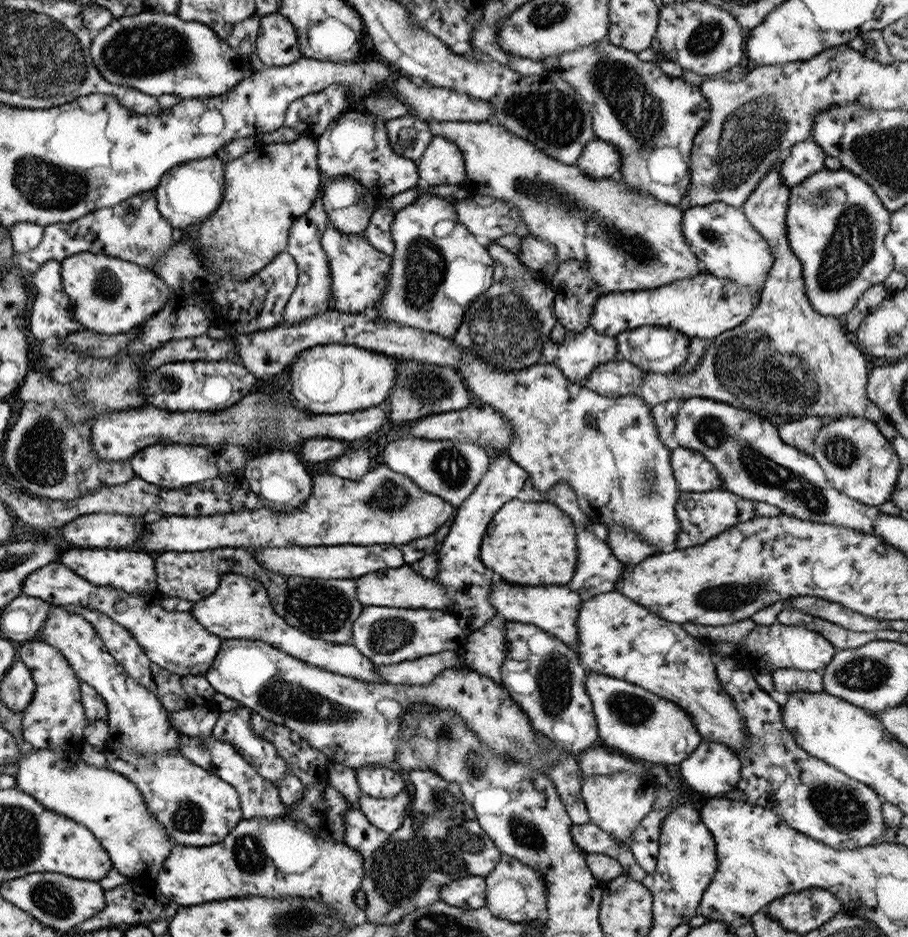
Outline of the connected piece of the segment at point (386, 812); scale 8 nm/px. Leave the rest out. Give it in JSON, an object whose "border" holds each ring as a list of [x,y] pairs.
{"border":[[[401,790],[393,798],[371,798],[362,796],[358,800],[359,811],[369,824],[378,828],[384,834],[392,834],[401,826],[409,804],[407,793]]]}

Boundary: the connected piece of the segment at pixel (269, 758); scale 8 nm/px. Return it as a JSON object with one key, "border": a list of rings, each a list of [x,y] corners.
{"border":[[[239,705],[235,709],[219,713],[209,737],[231,743],[259,776],[278,787],[281,777],[291,772],[275,747],[253,733],[249,724],[250,711],[249,708]]]}

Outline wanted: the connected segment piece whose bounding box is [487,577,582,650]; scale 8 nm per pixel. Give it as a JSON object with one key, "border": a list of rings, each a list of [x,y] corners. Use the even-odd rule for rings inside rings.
{"border":[[[494,577],[487,602],[496,610],[496,614],[503,616],[503,619],[518,623],[533,624],[544,632],[555,636],[559,641],[565,643],[569,649],[577,648],[577,632],[575,621],[579,614],[582,600],[566,585],[559,586],[517,586],[507,584],[503,580]]]}

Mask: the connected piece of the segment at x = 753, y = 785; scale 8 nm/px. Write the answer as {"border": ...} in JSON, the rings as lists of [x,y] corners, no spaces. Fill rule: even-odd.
{"border":[[[725,655],[714,661],[714,667],[719,684],[733,700],[751,736],[745,751],[739,754],[741,776],[736,787],[745,795],[743,802],[779,814],[796,832],[835,850],[882,843],[885,824],[878,794],[801,749],[781,721],[781,703],[777,696],[765,693],[751,672],[737,663],[739,658]]]}

